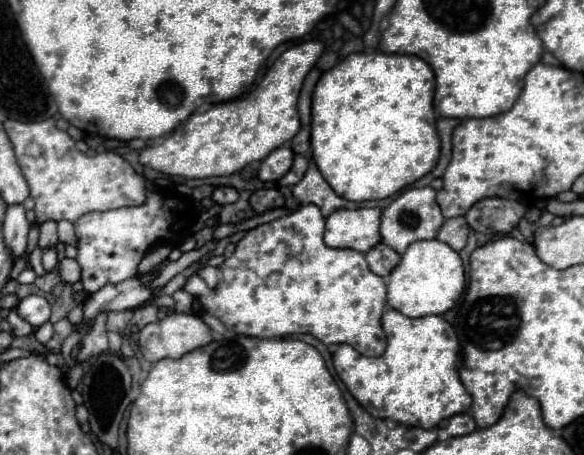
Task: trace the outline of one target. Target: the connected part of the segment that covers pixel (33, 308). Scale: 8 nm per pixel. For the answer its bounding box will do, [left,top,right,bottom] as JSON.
[16,295,50,327]

